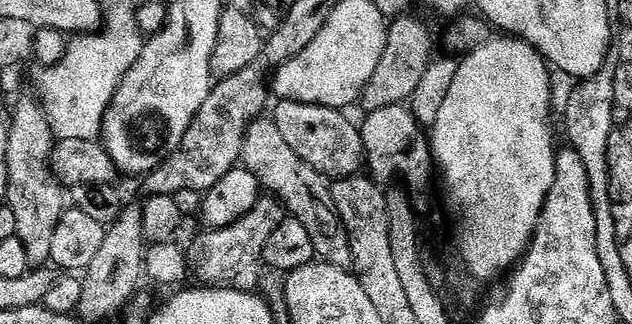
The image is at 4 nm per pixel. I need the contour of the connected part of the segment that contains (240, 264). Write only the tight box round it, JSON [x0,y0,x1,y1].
[190,196,286,288]

